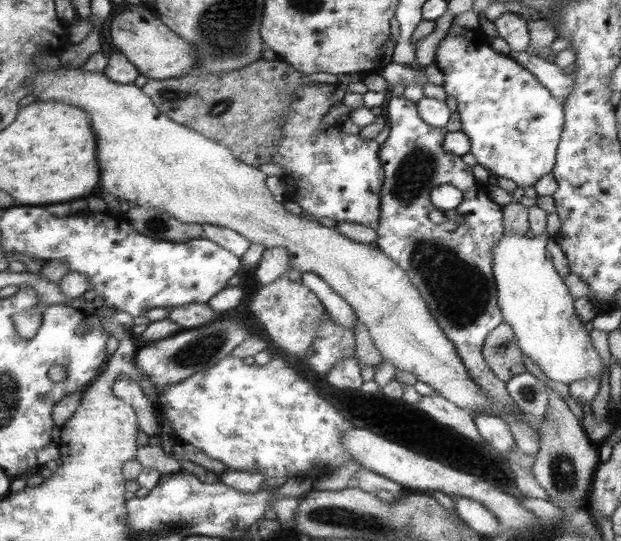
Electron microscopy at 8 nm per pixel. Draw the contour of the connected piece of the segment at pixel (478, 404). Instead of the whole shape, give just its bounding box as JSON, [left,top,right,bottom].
[27,67,492,416]

